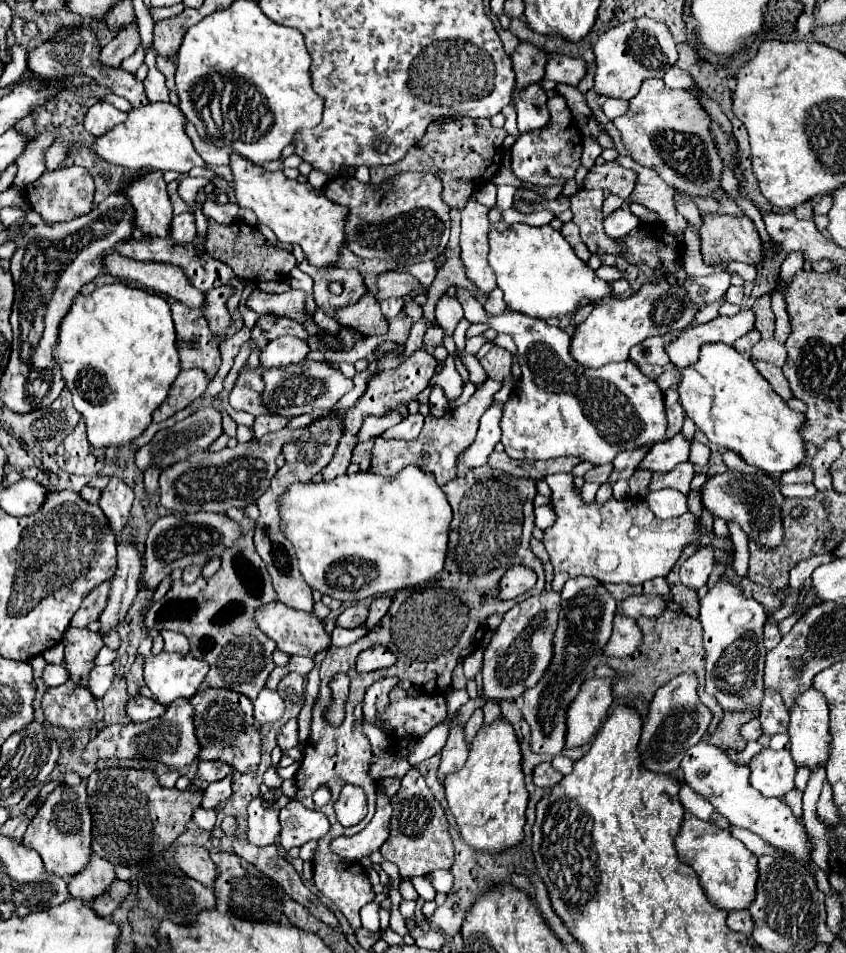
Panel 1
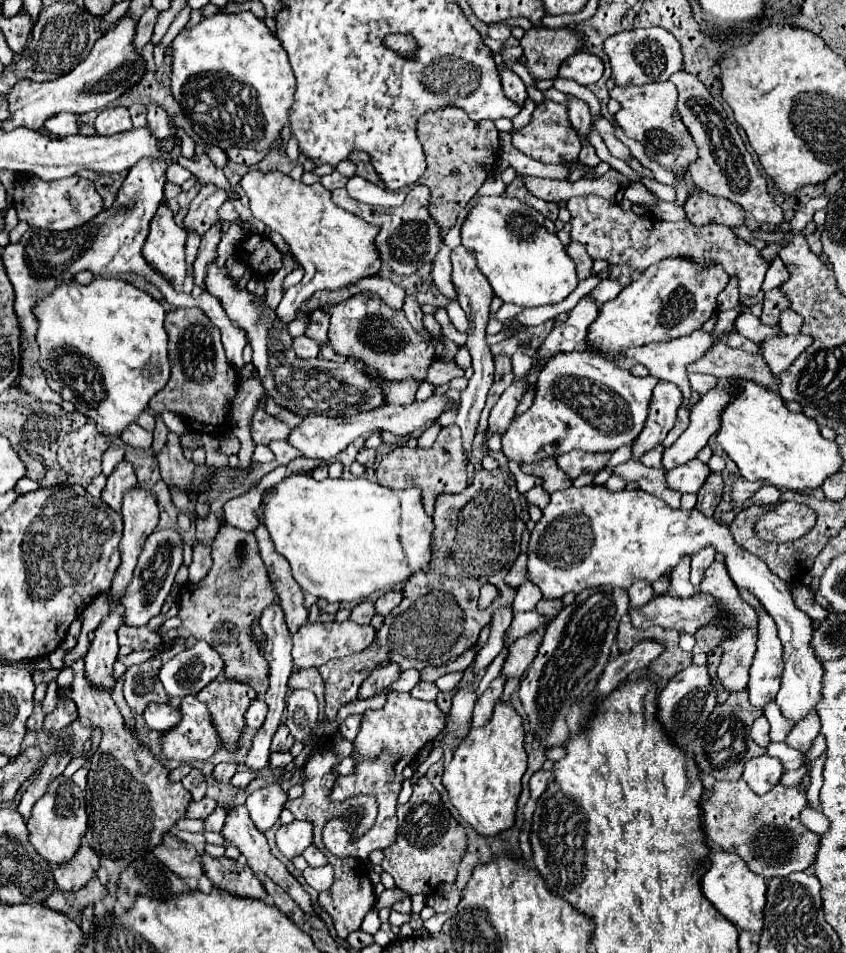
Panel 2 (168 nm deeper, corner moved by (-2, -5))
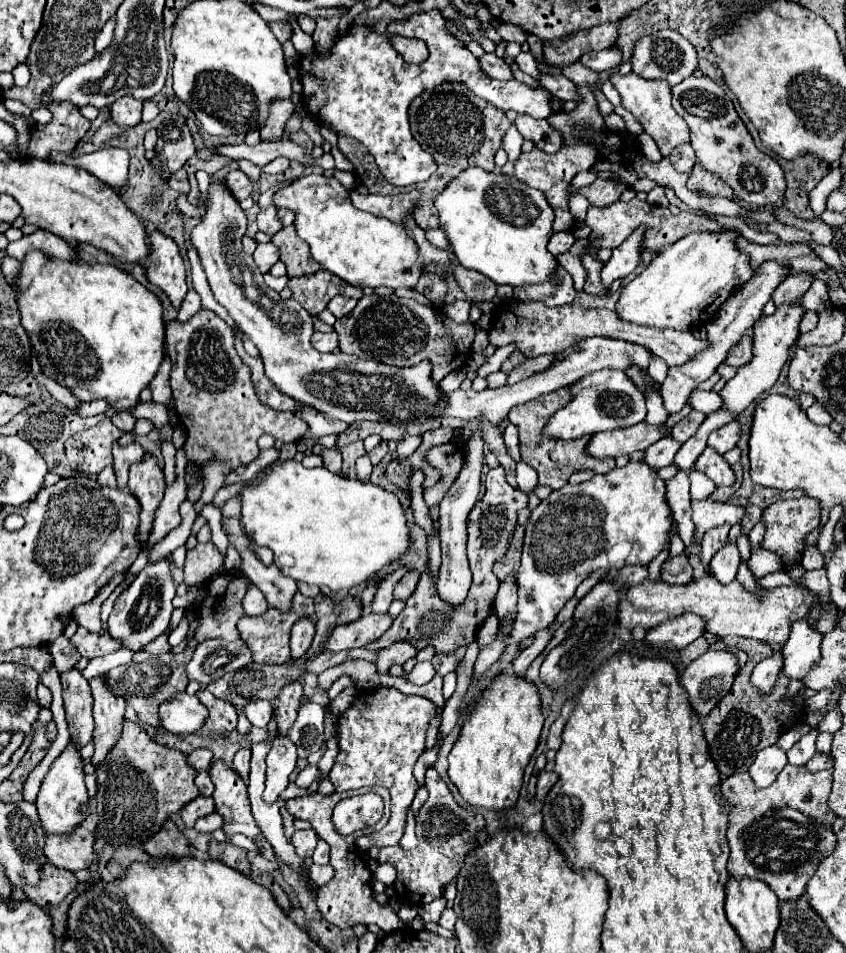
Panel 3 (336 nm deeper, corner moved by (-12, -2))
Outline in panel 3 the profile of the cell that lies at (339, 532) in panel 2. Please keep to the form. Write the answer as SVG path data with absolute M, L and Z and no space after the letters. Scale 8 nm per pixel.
M278 460L268 464L254 476L256 484L246 484L238 492L242 502L240 522L242 530L256 546L274 552L274 564L284 576L314 586L326 586L332 592L350 590L352 586L366 584L370 576L380 572L394 560L400 560L410 544L404 510L398 498L370 482L344 478L326 468L304 468L296 460Z

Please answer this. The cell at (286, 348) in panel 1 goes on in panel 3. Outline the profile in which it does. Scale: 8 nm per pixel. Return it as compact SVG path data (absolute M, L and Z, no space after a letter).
M316 332L312 336L312 346L318 350L318 352L334 352L338 348L338 336L336 332L330 332L330 334L322 334L322 332Z

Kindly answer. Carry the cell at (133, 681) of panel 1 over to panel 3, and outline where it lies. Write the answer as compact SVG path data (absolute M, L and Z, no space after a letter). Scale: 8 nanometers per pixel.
M186 648L180 654L148 654L148 652L138 652L132 656L130 664L112 668L110 672L104 674L104 680L108 680L108 688L116 692L116 696L124 698L128 706L132 706L138 714L138 718L152 726L152 728L162 728L160 718L158 718L158 704L168 700L174 692L184 692L188 686L188 676L184 672L188 660L192 658L192 648Z

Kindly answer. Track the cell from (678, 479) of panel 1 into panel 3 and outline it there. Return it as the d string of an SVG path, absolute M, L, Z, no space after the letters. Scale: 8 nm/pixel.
M710 446L700 454L694 468L702 470L716 486L732 486L734 484L734 472L732 472L730 464L724 460L722 454L718 454Z

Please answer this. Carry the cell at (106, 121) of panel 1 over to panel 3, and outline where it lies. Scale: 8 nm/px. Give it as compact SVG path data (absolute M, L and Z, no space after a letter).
M122 96L120 100L116 100L110 106L110 112L112 112L112 120L126 128L142 122L142 102L132 96Z

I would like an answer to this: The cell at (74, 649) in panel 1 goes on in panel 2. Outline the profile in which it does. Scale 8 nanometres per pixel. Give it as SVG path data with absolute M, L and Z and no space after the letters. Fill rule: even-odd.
M84 657L70 667L74 669L70 697L78 707L80 723L84 727L102 729L102 741L90 759L88 787L84 791L88 809L88 831L84 837L100 857L134 863L134 859L152 853L152 849L162 843L162 835L186 817L186 807L190 805L192 795L182 783L168 781L168 769L130 733L110 693L98 691L98 687L86 679ZM100 813L108 813L104 823L100 823Z

